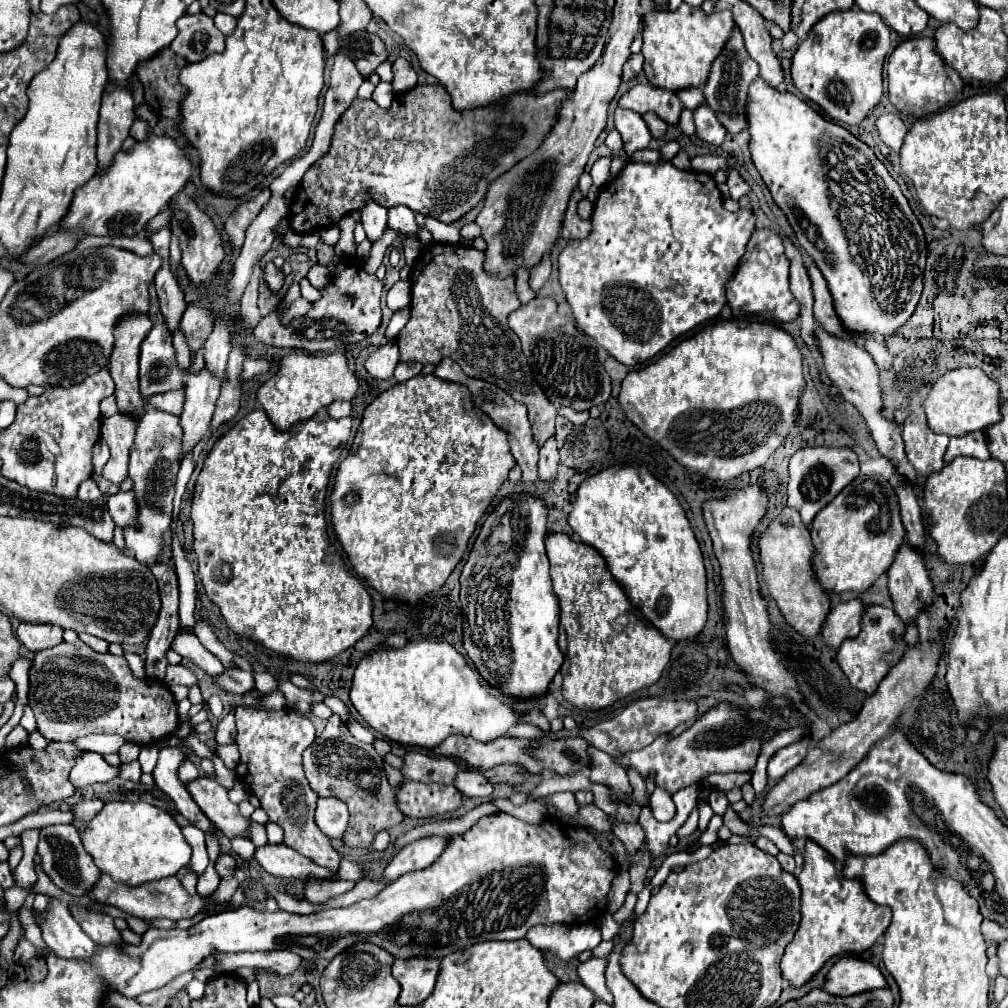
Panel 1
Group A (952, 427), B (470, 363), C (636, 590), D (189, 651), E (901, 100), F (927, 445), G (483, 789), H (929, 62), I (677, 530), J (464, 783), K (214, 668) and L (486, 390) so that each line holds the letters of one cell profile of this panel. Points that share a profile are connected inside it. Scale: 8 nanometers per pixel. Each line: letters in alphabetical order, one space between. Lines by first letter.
A
B
C I
D K
E H
F
G J
L

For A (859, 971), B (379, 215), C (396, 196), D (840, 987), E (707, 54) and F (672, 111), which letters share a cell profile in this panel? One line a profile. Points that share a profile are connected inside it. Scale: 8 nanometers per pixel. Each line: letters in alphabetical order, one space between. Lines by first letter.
A D
B
C
E
F

